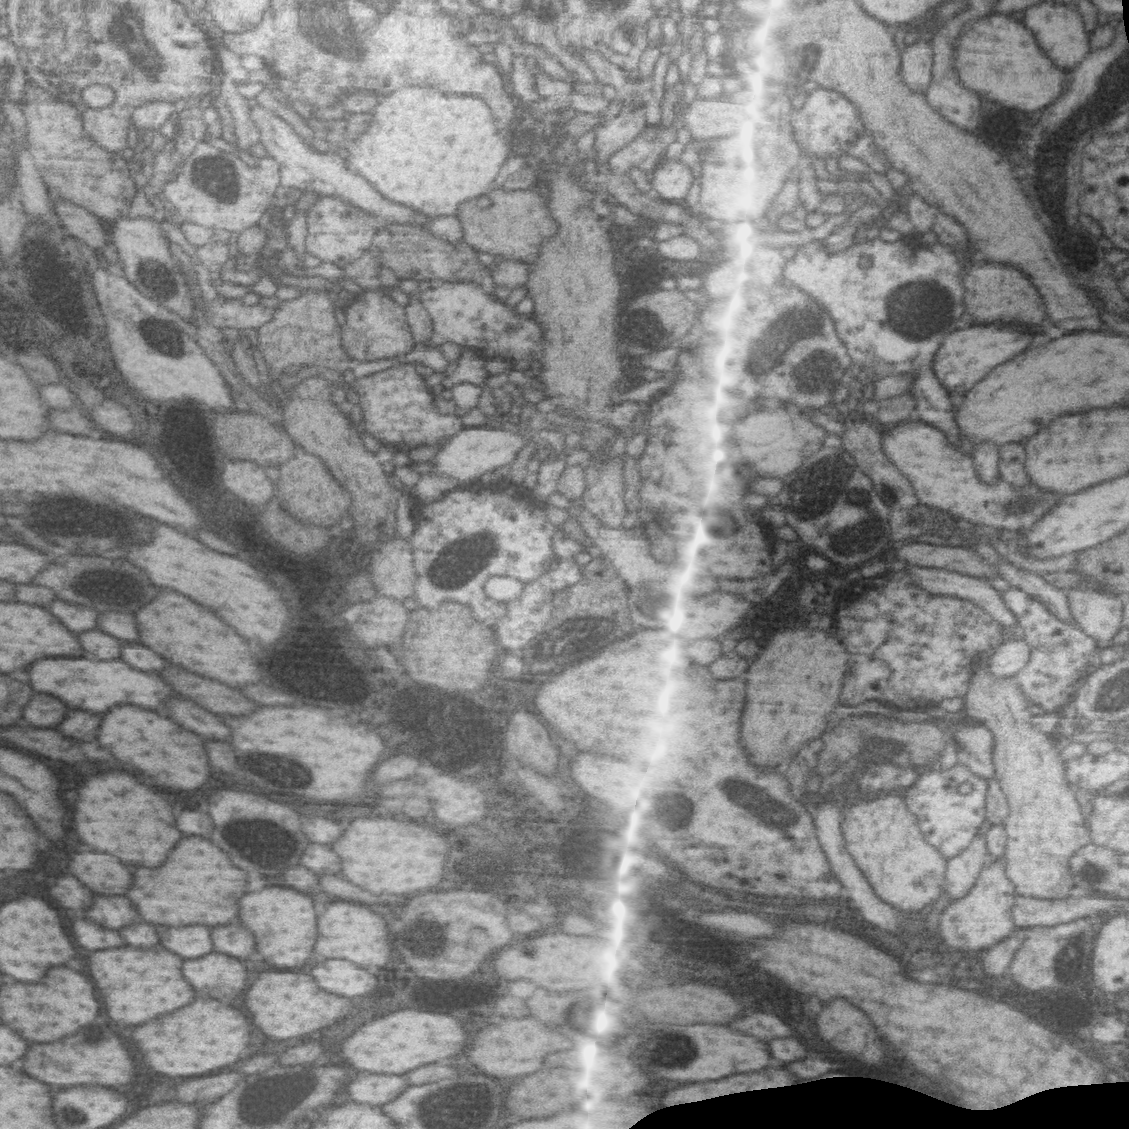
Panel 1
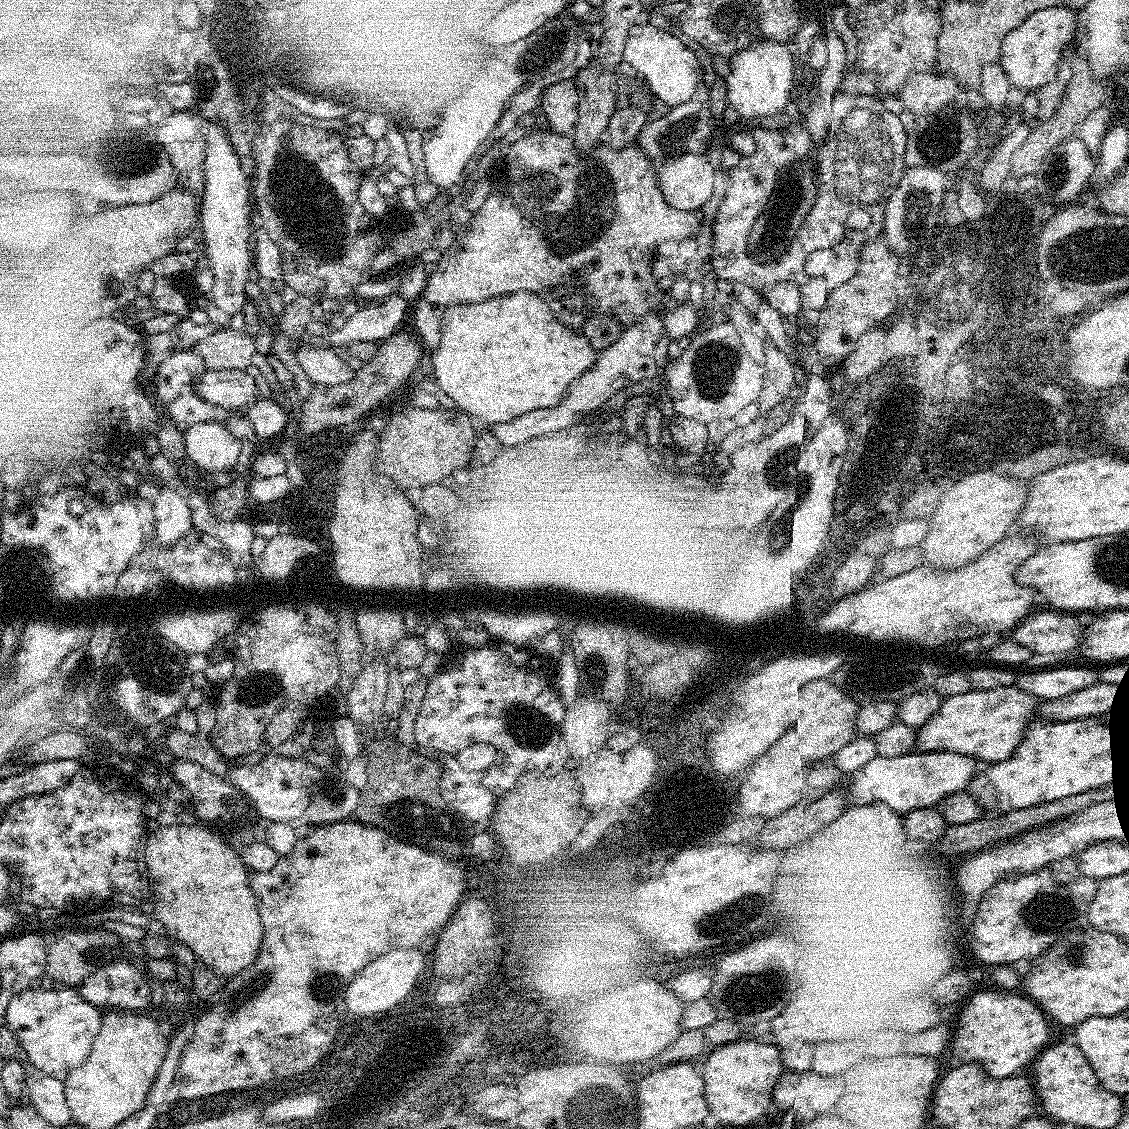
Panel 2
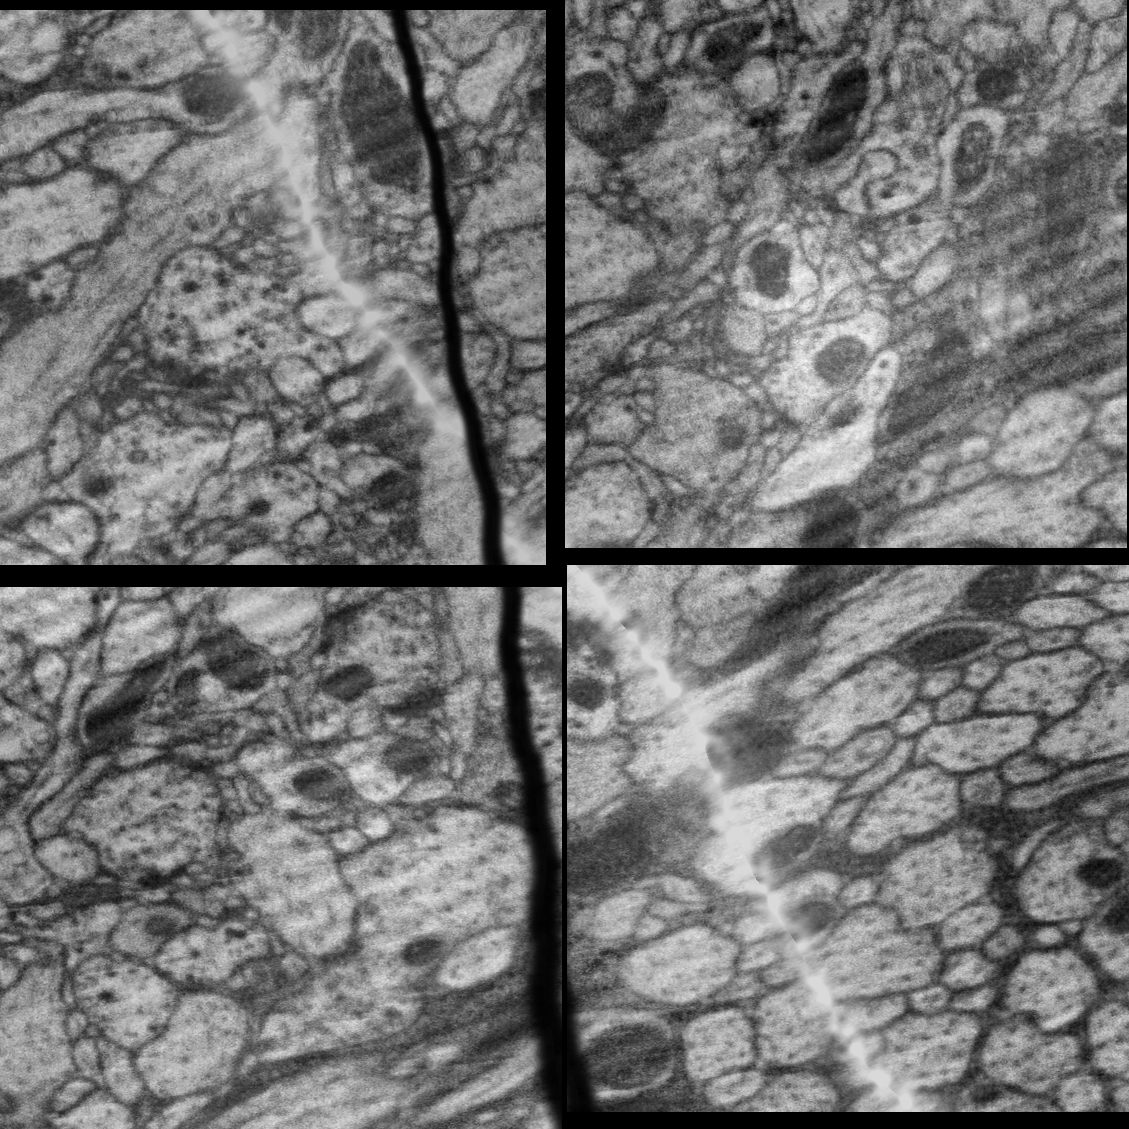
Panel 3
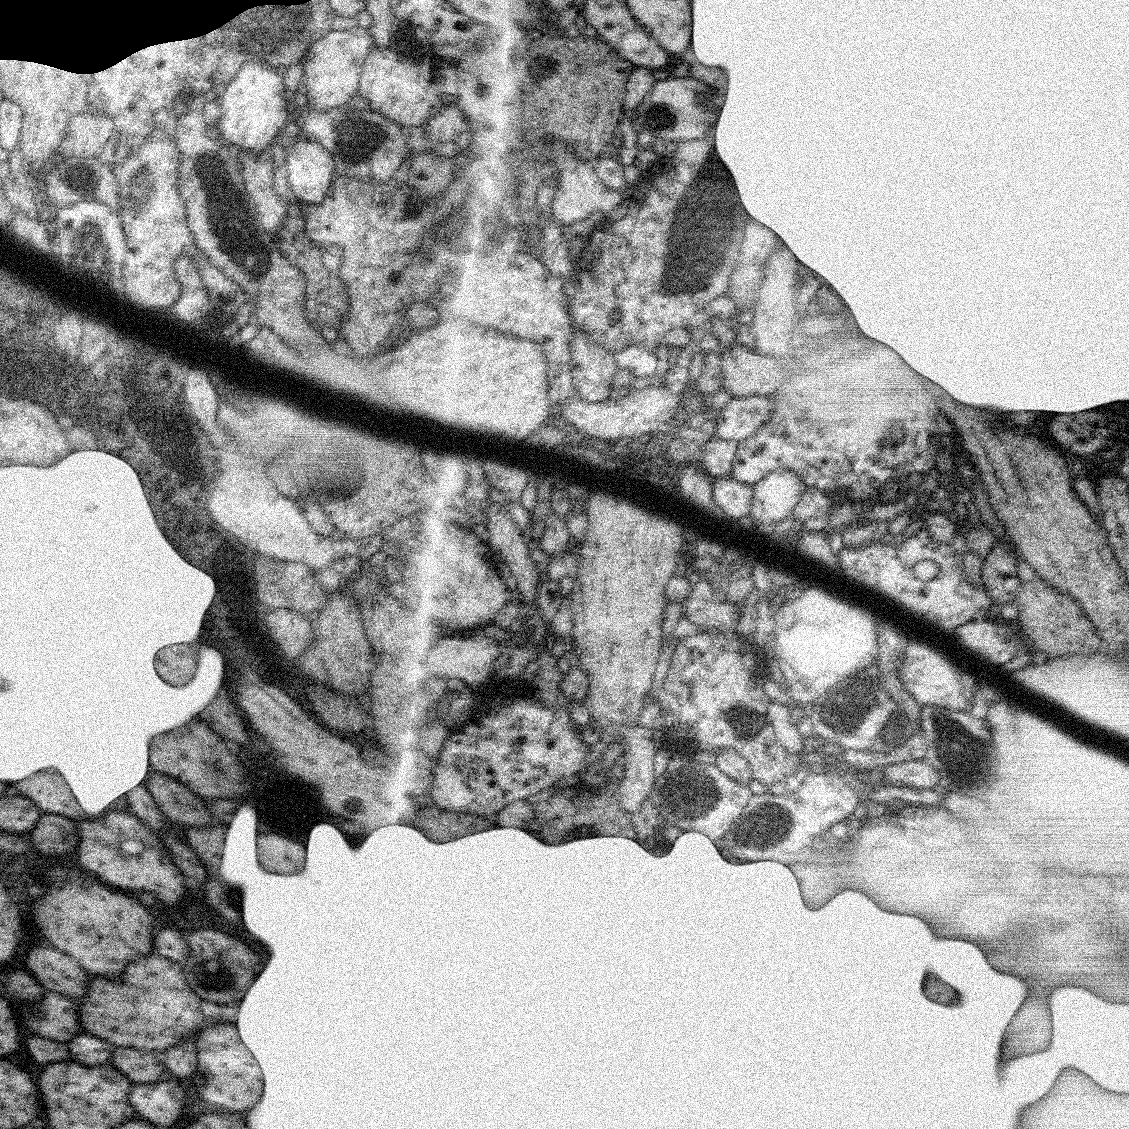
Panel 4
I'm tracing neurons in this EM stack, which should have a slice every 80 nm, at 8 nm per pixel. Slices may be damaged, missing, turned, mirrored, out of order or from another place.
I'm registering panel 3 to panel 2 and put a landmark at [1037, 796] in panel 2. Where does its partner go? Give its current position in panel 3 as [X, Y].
[1090, 756]

